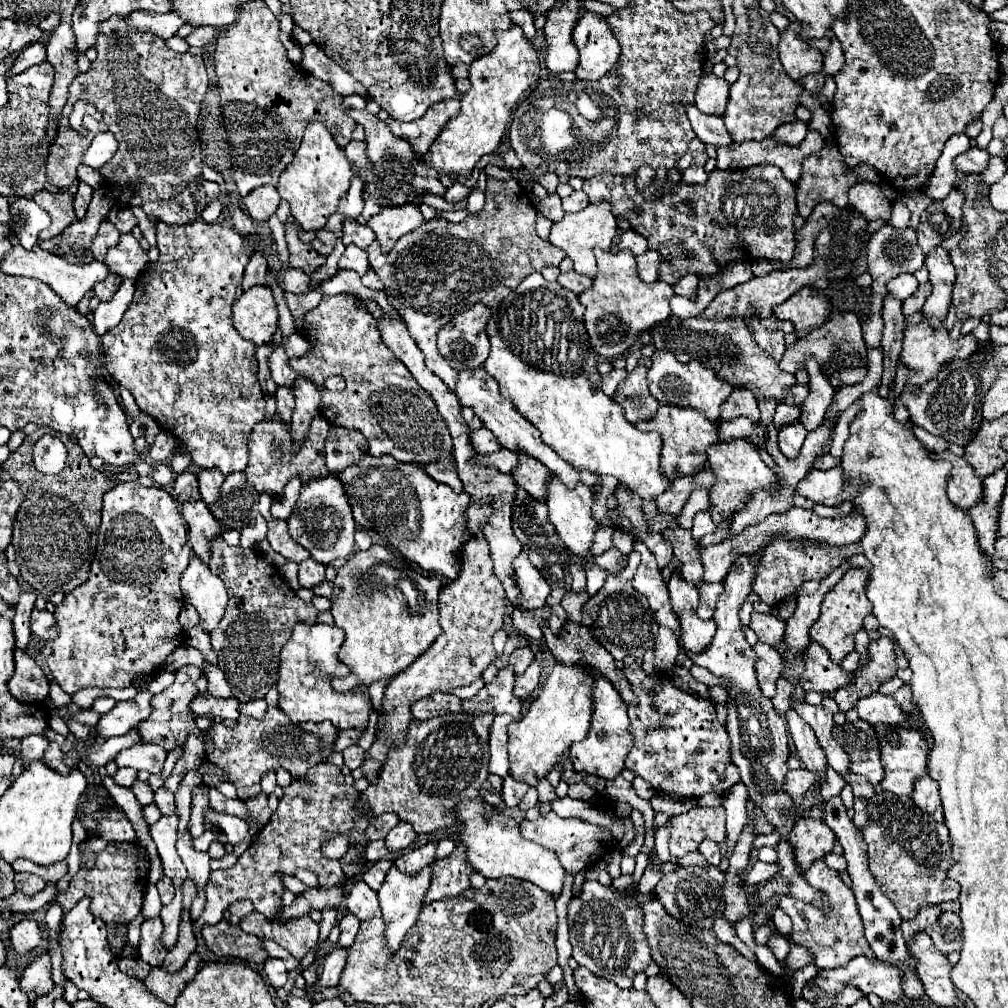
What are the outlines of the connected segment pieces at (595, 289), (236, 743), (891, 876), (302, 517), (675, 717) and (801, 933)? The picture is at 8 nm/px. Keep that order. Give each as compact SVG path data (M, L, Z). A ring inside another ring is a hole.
M600 248L594 250L598 260L598 274L594 278L594 286L582 292L578 298L586 306L584 324L590 336L592 348L606 358L620 356L628 346L636 342L638 332L662 322L670 316L668 300L674 296L670 284L658 280L646 284L638 276L638 262L632 252L620 250L616 254L602 252Z
M268 708L262 720L240 716L240 724L236 724L234 728L214 726L210 736L214 740L214 748L206 750L206 758L226 770L232 784L238 788L240 798L252 798L260 792L260 780L268 770L286 766L294 780L302 780L306 772L314 768L314 764L326 762L334 752L338 728L334 728L334 724L330 722L294 724L280 708Z
M878 790L870 798L866 812L868 822L862 836L868 844L868 866L884 896L898 908L902 920L914 918L924 904L958 900L960 884L946 876L952 866L952 850L944 824L938 824L930 814L922 812L912 798L894 796L886 790Z
M330 474L326 478L310 480L310 484L304 484L294 512L288 518L288 530L290 536L310 552L312 560L320 564L330 564L336 558L352 554L356 522L352 518L352 510L344 494L342 482Z
M640 666L624 668L638 702L628 706L634 746L626 758L626 768L644 778L658 794L700 798L704 794L726 794L740 782L730 754L726 724L716 716L710 700L680 690L668 674L654 670L646 674Z
M816 860L808 872L804 872L806 880L810 882L810 886L822 890L828 898L830 898L830 916L824 916L816 906L804 904L800 900L794 900L790 896L780 896L780 908L792 918L794 922L794 930L792 930L792 940L796 944L806 946L812 954L814 954L814 964L818 968L840 968L842 964L846 964L850 958L856 956L870 956L870 946L866 944L864 938L864 926L860 920L860 914L856 910L856 900L852 890L840 880L838 872L830 870L826 866L824 860Z

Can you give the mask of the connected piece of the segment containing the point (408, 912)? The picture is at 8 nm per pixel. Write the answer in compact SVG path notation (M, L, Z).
M432 864L426 866L426 870L422 874L414 874L414 876L406 876L402 872L398 872L398 868L390 868L382 888L378 890L378 898L380 898L380 908L382 908L382 916L386 920L386 940L388 940L388 946L390 950L398 950L404 934L408 932L408 928L416 922L418 914L420 914L420 908L422 908L422 902L424 902L424 896L430 888L430 876L432 876Z

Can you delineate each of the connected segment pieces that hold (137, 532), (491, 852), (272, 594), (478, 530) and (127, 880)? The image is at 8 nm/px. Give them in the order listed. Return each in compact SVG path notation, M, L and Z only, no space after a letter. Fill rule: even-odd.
M128 480L116 484L104 494L98 550L92 560L90 576L82 586L66 594L62 604L56 606L60 634L42 648L46 664L64 692L74 694L88 686L126 688L134 676L142 672L156 674L162 670L164 658L172 654L174 648L184 644L178 614L184 606L180 576L188 562L188 528L176 500L164 488L146 488L136 480Z
M466 800L458 808L458 812L462 812L460 842L466 844L468 848L466 856L476 872L480 872L484 878L502 878L502 876L522 878L550 892L554 898L560 896L566 872L560 866L556 854L550 852L548 848L542 848L540 844L522 838L520 828L512 816L498 814L490 804L482 804L482 802L476 804L476 800Z
M216 536L210 542L210 570L222 578L226 590L228 590L228 608L226 616L222 618L222 624L214 632L210 632L212 650L218 656L218 668L226 674L226 680L232 688L234 698L240 702L248 702L252 698L264 698L266 690L276 684L278 680L278 664L280 664L280 648L286 644L292 626L296 622L314 624L316 622L316 608L312 602L304 602L296 596L296 592L282 580L280 572L270 568L270 564L264 560L264 556L258 550L242 548L242 546L228 546L222 536Z
M470 502L466 508L466 524L470 532L470 540L462 544L458 550L460 574L456 580L448 582L440 590L440 626L442 634L434 642L434 646L422 654L406 672L394 676L384 690L382 712L384 716L378 718L378 726L382 736L372 744L366 752L366 760L362 764L364 778L372 782L386 760L386 752L400 744L406 736L408 724L412 722L410 706L436 692L452 692L458 686L466 686L478 676L482 676L484 668L494 660L496 652L492 646L492 636L496 630L502 628L502 618L506 612L506 594L502 592L502 582L494 576L494 566L490 560L490 546L486 544L486 536L482 536L482 524L486 524L486 516L490 516L492 506L490 502L476 504Z
M114 842L108 844L102 852L96 854L96 862L90 870L82 870L78 872L70 884L68 890L64 894L56 896L56 902L66 910L70 910L80 896L90 896L90 912L96 918L102 918L106 922L106 926L110 928L110 950L116 954L122 944L126 942L126 928L122 928L120 932L114 930L114 924L128 924L134 916L138 916L140 908L142 908L142 898L144 898L144 890L146 890L146 882L148 882L148 854L138 846L138 844L126 844L126 842Z

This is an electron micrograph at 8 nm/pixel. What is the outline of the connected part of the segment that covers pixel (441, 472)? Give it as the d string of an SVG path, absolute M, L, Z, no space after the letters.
M446 456L446 460L438 460L438 462L432 462L432 464L426 464L424 466L424 472L442 482L442 484L448 484L454 492L462 492L462 482L458 480L458 472L454 468L454 460L450 456Z

